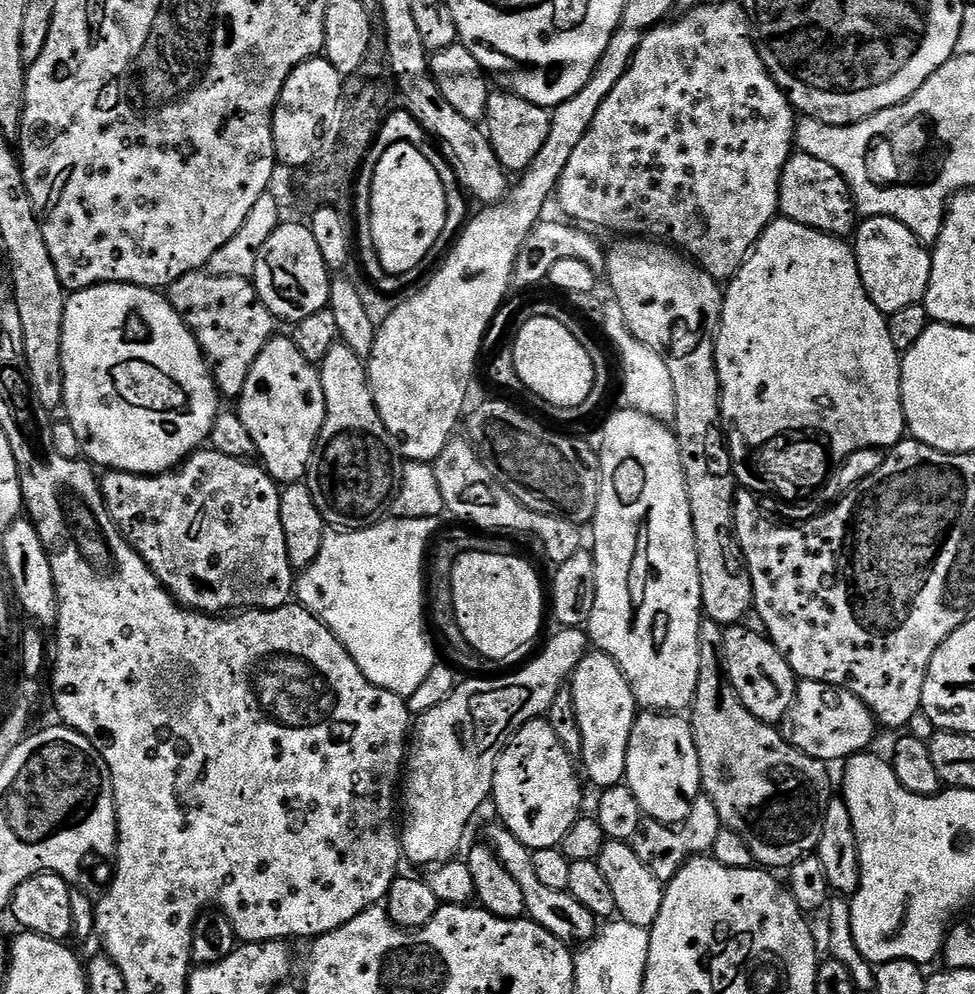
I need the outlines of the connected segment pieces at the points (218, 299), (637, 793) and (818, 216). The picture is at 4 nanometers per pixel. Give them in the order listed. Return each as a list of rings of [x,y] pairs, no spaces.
[[[201,270],[175,280],[166,295],[195,336],[205,361],[214,369],[219,391],[225,397],[239,397],[254,358],[274,335],[274,317],[257,301],[256,285],[243,276],[214,276]]]
[[[641,711],[628,738],[623,783],[632,792],[641,813],[660,826],[683,824],[693,800],[702,792],[700,759],[692,737],[694,728],[680,716],[683,715]]]
[[[803,154],[789,156],[782,170],[779,215],[783,219],[824,232],[827,236],[841,238],[851,237],[858,224],[858,213],[848,184],[832,166]]]

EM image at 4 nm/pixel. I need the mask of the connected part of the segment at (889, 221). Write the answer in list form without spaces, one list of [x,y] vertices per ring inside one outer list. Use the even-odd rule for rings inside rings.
[[[889,216],[861,219],[854,232],[854,251],[862,286],[870,302],[874,302],[885,317],[923,301],[930,282],[932,253],[910,234],[910,230],[906,230],[906,226],[902,226],[902,222]]]

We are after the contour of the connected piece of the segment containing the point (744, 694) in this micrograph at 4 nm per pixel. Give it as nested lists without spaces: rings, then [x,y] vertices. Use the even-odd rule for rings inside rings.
[[[728,626],[723,629],[724,645],[720,652],[724,655],[722,676],[736,691],[735,699],[756,720],[766,724],[779,725],[779,720],[789,715],[792,701],[796,699],[798,678],[790,670],[784,655],[772,645],[767,635],[759,631],[751,632],[745,626]],[[760,635],[760,636],[759,636]]]

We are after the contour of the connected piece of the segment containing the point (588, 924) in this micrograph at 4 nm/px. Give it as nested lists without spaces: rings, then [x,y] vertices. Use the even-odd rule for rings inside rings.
[[[506,830],[499,831],[493,834],[493,846],[491,845],[491,847],[505,871],[514,878],[514,882],[520,887],[520,892],[524,895],[524,906],[531,920],[535,924],[542,925],[547,932],[565,942],[573,942],[572,940],[587,942],[591,940],[598,931],[597,917],[587,912],[568,891],[546,890],[546,886],[542,886],[538,882],[538,876],[534,874],[532,852],[524,848],[522,842],[515,840]]]

